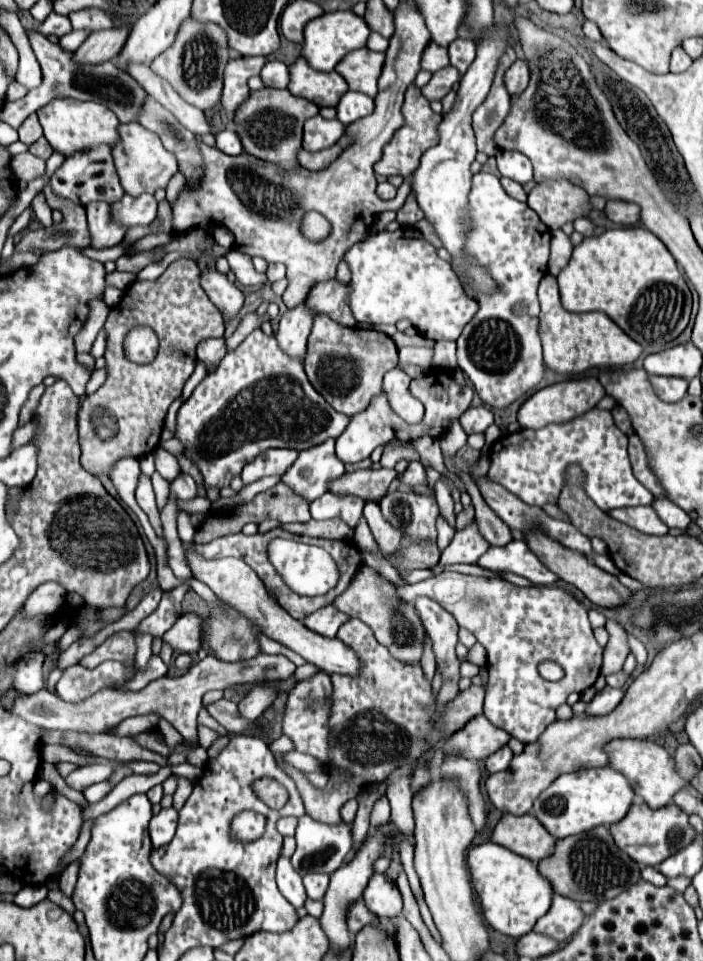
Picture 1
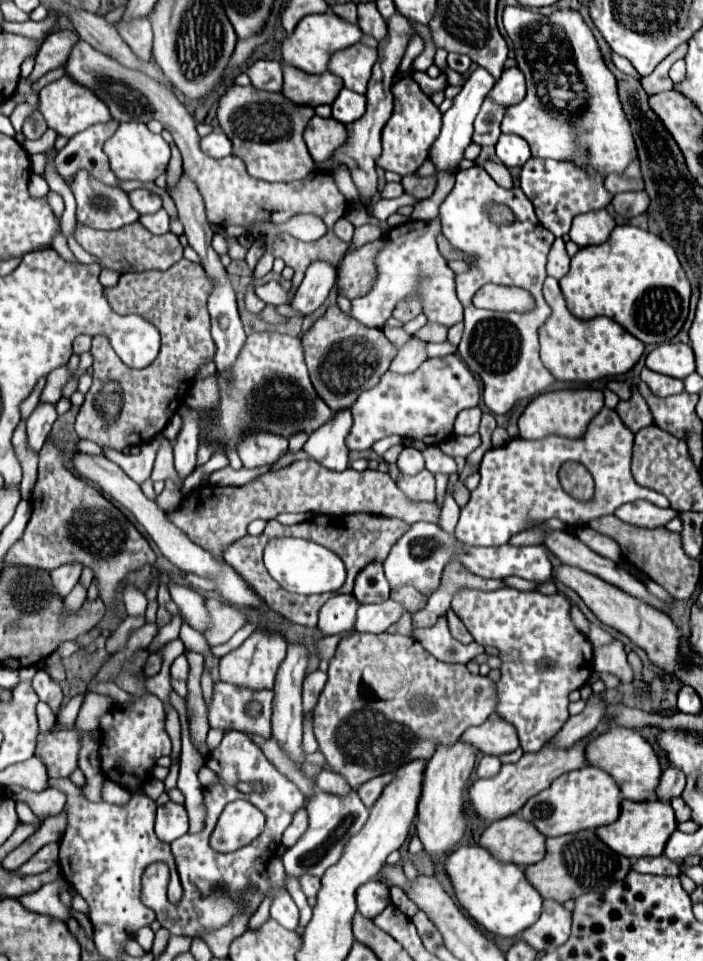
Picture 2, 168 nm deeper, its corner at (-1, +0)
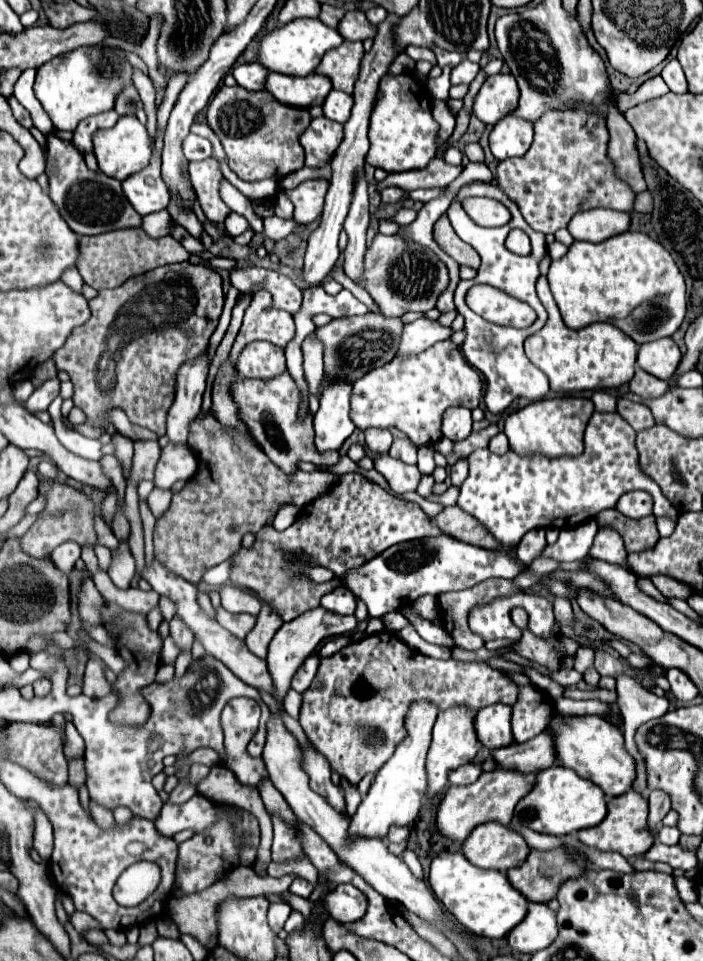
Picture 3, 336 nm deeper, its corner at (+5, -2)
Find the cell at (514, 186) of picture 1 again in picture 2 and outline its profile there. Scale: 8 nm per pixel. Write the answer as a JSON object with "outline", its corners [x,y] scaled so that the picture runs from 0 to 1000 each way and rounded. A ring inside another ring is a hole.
{"outline":[[[691,168],[691,170],[688,170],[688,176],[697,180],[697,184],[700,184],[711,195],[731,195],[728,182],[725,182],[725,178],[723,178],[714,170]]]}

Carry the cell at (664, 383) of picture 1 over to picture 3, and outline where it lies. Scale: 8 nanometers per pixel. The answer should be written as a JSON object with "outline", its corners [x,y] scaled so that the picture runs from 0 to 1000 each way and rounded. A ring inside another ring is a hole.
{"outline":[[[910,382],[905,384],[902,394],[896,396],[896,409],[910,411],[913,415],[922,415],[922,413],[939,413],[939,411],[945,411],[947,407],[950,407],[950,396],[933,394],[930,390],[913,386]]]}

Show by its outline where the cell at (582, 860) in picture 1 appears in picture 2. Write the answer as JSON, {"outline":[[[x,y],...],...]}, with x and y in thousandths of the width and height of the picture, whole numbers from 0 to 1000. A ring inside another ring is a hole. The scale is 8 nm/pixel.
{"outline":[[[834,863],[825,867],[808,867],[780,873],[777,892],[760,900],[751,900],[745,908],[774,935],[802,940],[808,935],[822,935],[828,929],[862,929],[862,925],[873,921],[873,917],[890,915],[890,908],[896,908],[896,904],[896,894],[873,888],[859,875],[851,873],[845,863]]]}

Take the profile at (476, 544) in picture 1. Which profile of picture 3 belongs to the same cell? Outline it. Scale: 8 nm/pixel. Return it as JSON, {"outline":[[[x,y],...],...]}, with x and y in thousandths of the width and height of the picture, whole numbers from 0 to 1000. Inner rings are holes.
{"outline":[[[845,430],[834,444],[834,467],[822,476],[791,476],[780,478],[774,473],[757,473],[757,476],[740,476],[728,469],[720,473],[703,473],[697,467],[677,467],[671,473],[666,473],[666,496],[654,507],[651,528],[657,528],[663,534],[677,538],[711,565],[717,567],[734,567],[743,557],[754,550],[808,550],[817,546],[825,546],[836,540],[845,540],[853,532],[876,528],[879,519],[893,511],[922,511],[930,519],[930,536],[933,538],[950,538],[956,542],[964,540],[964,532],[956,528],[956,523],[942,515],[936,503],[930,498],[922,498],[916,490],[910,490],[908,482],[908,469],[905,469],[905,448],[879,432],[879,430]]]}

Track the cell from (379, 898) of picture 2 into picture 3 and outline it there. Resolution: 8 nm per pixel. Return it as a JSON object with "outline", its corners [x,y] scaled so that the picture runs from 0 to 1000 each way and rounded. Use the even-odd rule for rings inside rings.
{"outline":[[[478,921],[458,933],[467,952],[484,960],[509,958],[521,948],[521,933],[501,921]]]}

